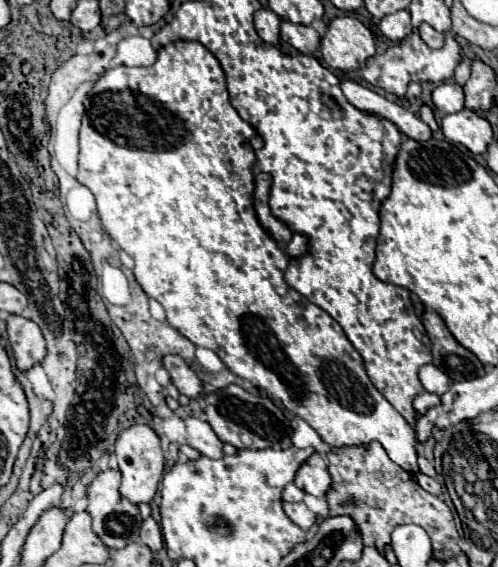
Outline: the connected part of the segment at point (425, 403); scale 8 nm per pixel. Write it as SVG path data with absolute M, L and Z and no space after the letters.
M421 393L419 397L415 397L415 401L413 401L413 405L415 405L415 409L421 413L421 411L425 411L425 409L431 409L431 407L435 407L435 403L439 403L439 395L431 395L431 393Z

